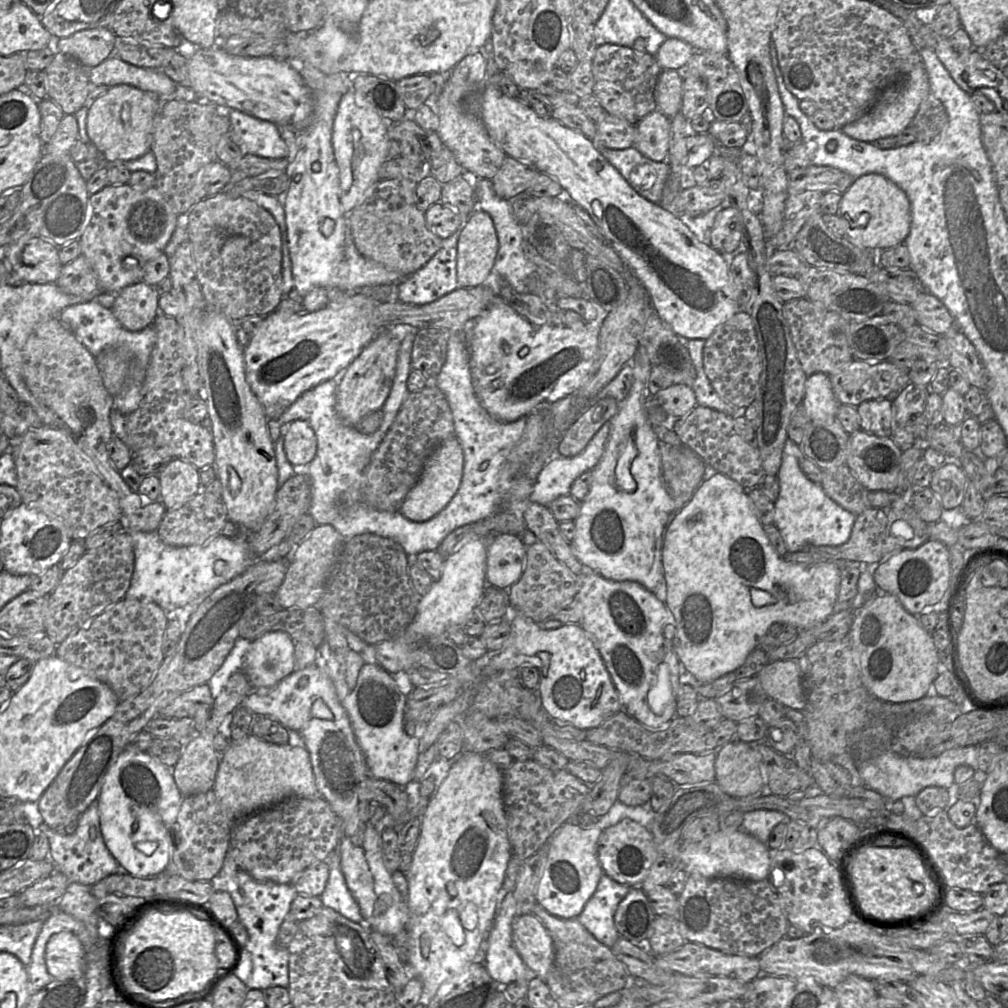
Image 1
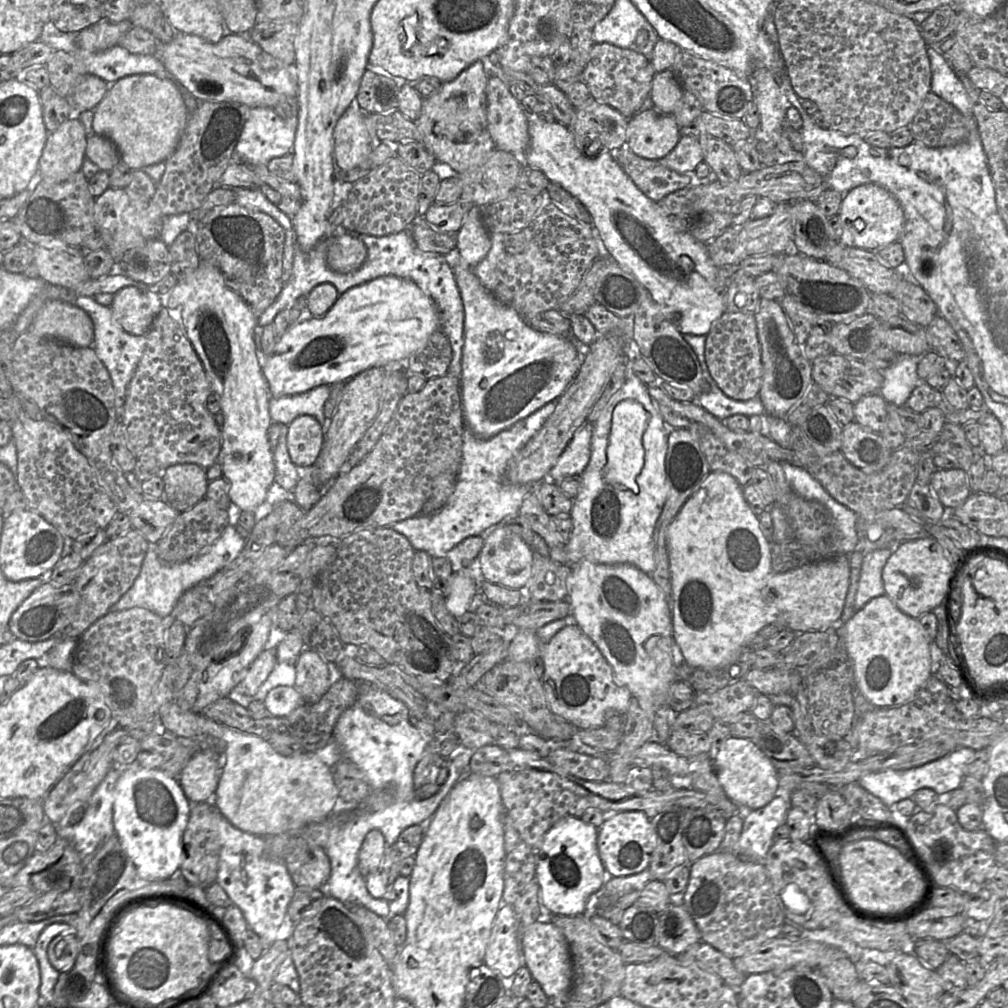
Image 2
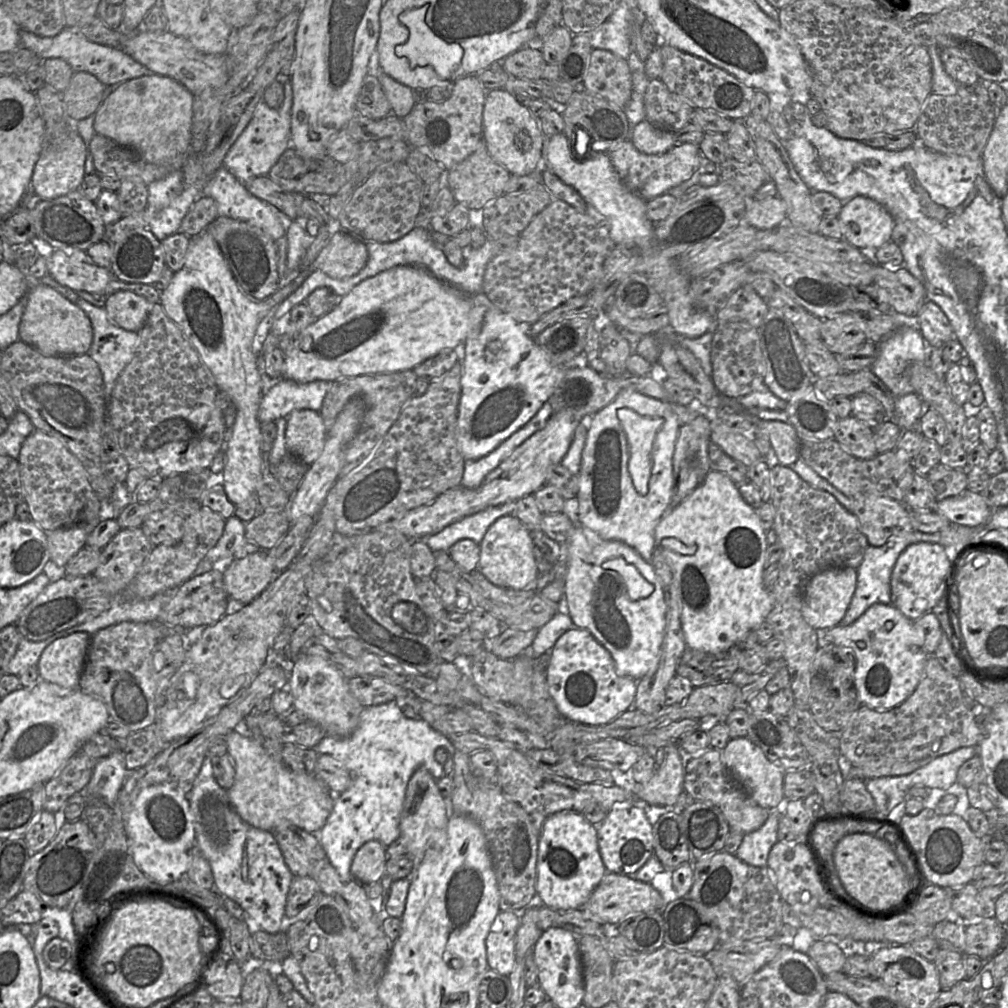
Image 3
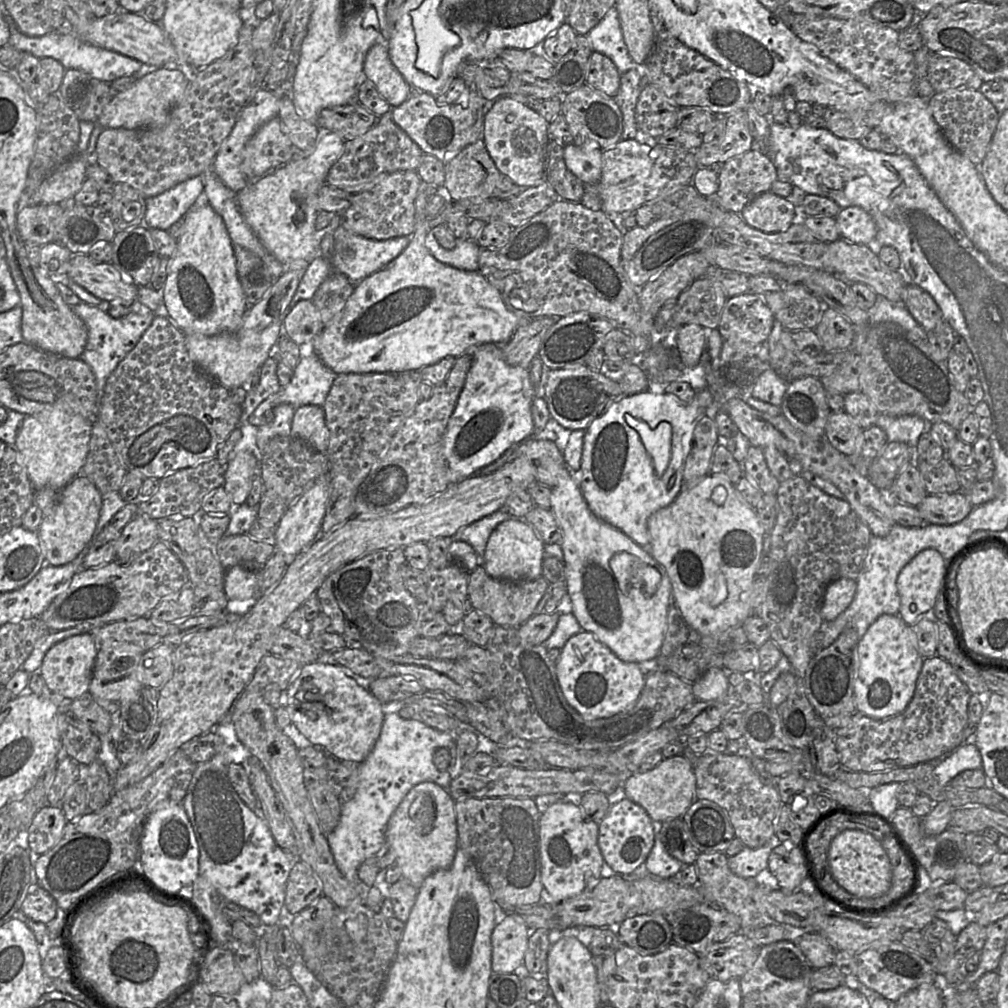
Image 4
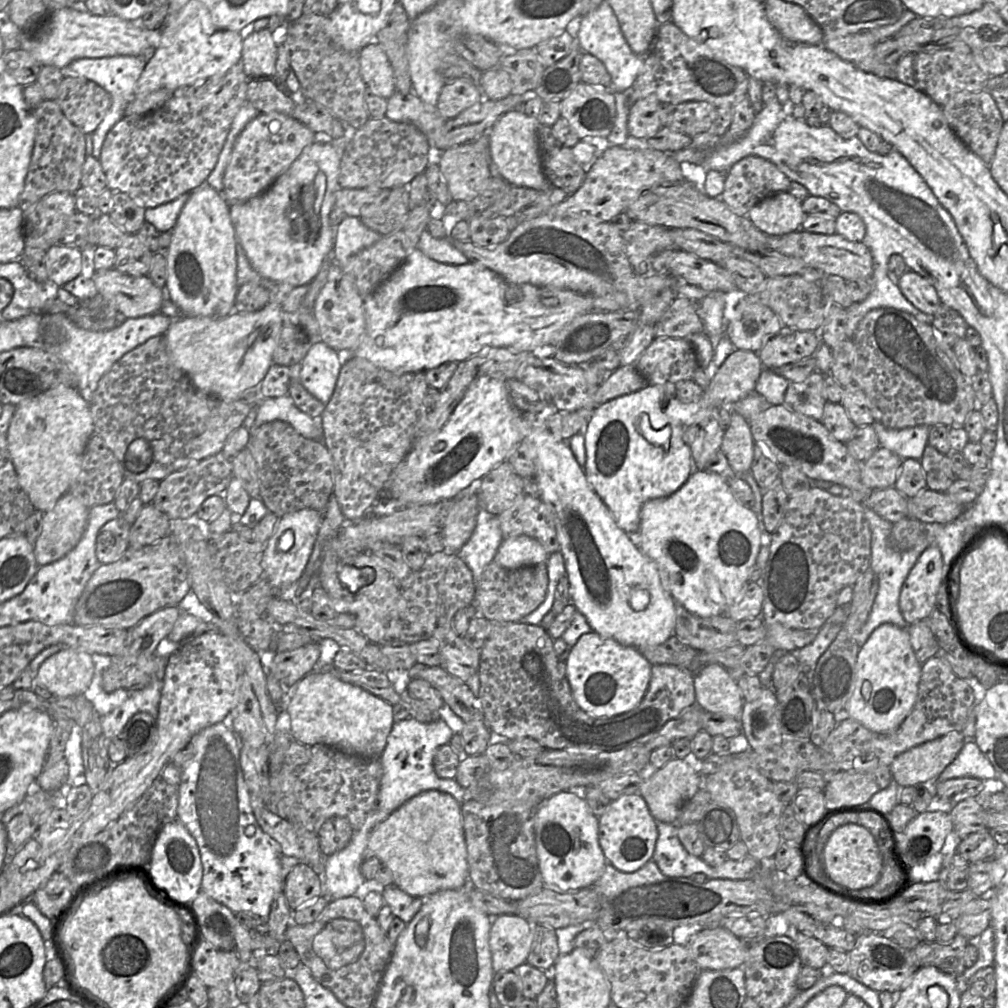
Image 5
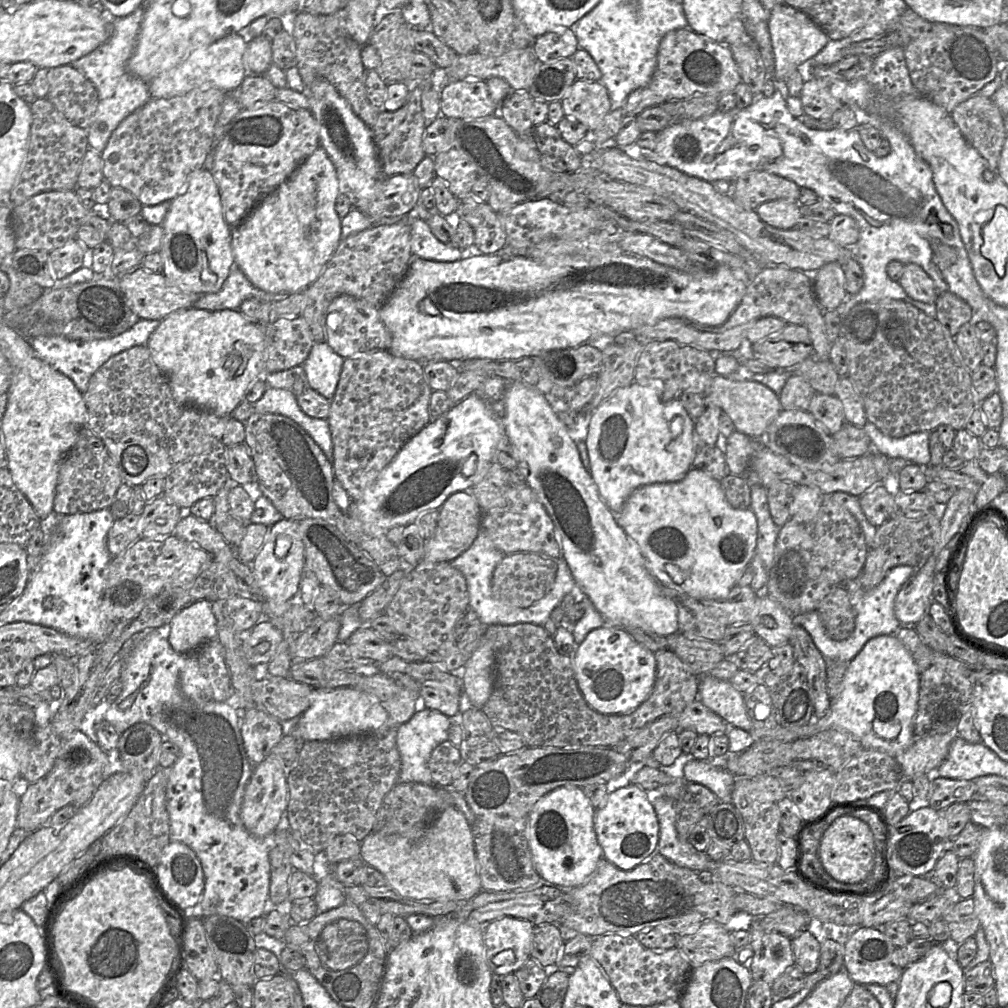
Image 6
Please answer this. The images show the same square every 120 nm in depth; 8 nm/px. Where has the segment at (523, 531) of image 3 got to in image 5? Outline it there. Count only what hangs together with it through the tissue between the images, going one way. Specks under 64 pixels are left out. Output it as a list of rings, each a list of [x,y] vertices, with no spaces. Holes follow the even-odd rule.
[[[519,535],[503,539],[493,562],[504,568],[516,569],[546,563],[548,556],[539,541]]]

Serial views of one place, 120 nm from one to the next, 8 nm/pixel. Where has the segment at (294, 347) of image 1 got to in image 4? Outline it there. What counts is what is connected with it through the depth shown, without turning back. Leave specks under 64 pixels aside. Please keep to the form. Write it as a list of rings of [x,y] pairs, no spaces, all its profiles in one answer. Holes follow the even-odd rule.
[[[422,185],[420,187],[420,189],[417,193],[416,199],[415,199],[415,212],[416,212],[415,231],[411,235],[411,239],[410,239],[408,246],[404,249],[404,251],[396,259],[394,259],[391,263],[389,263],[385,268],[383,268],[382,270],[364,278],[363,280],[361,280],[357,284],[355,284],[355,289],[354,289],[353,293],[351,294],[351,296],[348,298],[344,309],[337,316],[335,316],[333,318],[333,320],[331,321],[331,324],[328,324],[326,327],[324,327],[323,330],[313,339],[312,344],[313,344],[313,347],[314,347],[316,354],[319,356],[321,361],[327,367],[329,367],[335,374],[339,375],[339,374],[345,374],[345,373],[363,374],[363,373],[387,373],[387,372],[417,371],[417,370],[422,369],[423,367],[435,364],[435,363],[439,362],[440,360],[442,360],[446,357],[456,357],[456,358],[460,357],[461,355],[463,355],[465,353],[471,352],[474,348],[476,348],[477,346],[480,346],[482,344],[486,344],[486,343],[503,344],[503,343],[507,342],[512,337],[512,335],[514,334],[516,329],[521,325],[521,323],[526,323],[528,320],[533,320],[533,319],[521,319],[521,317],[519,317],[517,314],[515,314],[514,312],[509,310],[506,307],[506,305],[505,305],[501,295],[499,294],[498,290],[495,287],[493,287],[488,282],[488,280],[479,271],[466,271],[466,270],[457,269],[457,268],[451,267],[449,265],[446,265],[444,263],[441,263],[433,257],[433,255],[427,249],[426,243],[425,243],[426,236],[429,233],[429,231],[431,230],[430,226],[429,226],[429,218],[427,217],[427,214],[426,214],[426,206],[427,206],[427,199],[426,199],[425,192],[424,192],[424,185]]]

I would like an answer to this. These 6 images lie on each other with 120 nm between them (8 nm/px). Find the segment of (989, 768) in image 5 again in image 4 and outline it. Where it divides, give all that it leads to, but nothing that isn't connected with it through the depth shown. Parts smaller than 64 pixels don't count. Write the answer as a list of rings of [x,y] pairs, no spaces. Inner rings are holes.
[[[963,743],[934,763],[933,776],[941,785],[948,785],[959,773],[980,768],[982,758],[975,744]]]

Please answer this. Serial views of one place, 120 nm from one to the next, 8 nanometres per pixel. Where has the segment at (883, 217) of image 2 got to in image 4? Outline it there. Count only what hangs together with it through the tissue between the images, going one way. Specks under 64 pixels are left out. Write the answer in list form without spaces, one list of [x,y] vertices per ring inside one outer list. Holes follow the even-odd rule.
[[[859,206],[841,208],[835,217],[844,240],[862,245],[874,245],[877,226],[872,216]]]

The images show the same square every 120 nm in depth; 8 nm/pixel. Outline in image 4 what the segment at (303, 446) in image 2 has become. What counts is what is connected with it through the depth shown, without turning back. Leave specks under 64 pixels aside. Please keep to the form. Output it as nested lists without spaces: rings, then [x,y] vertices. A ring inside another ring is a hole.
[[[303,405],[295,408],[291,436],[300,438],[319,452],[326,453],[330,432],[320,406]]]

